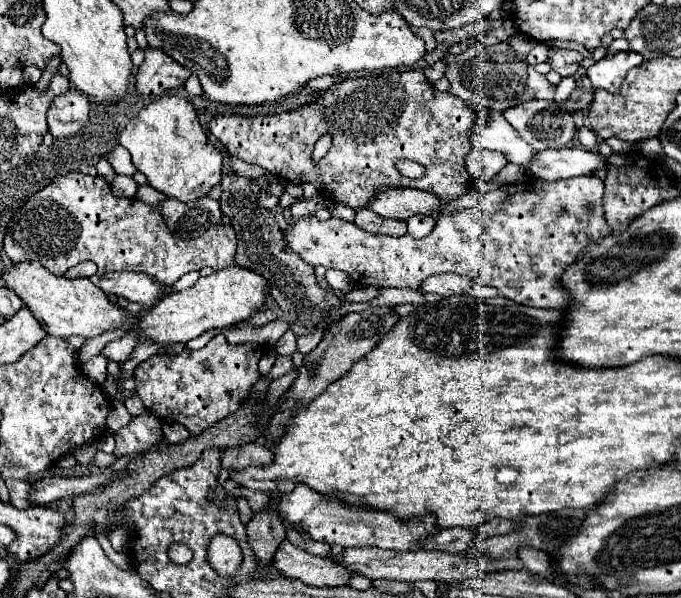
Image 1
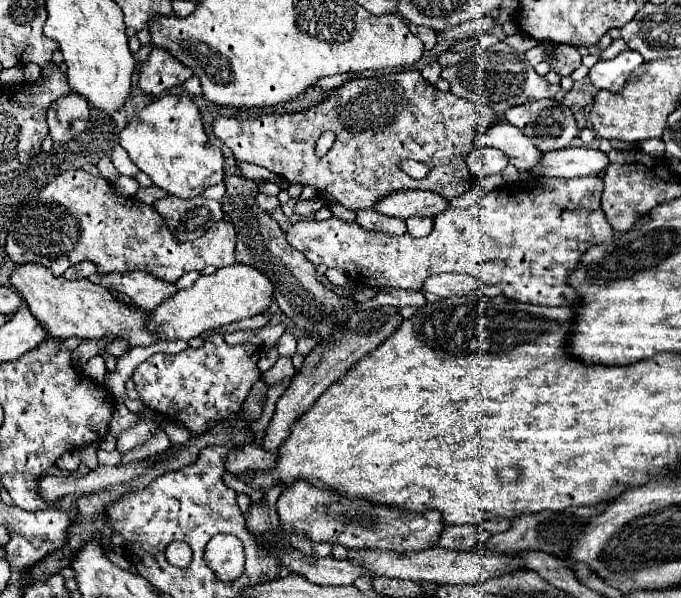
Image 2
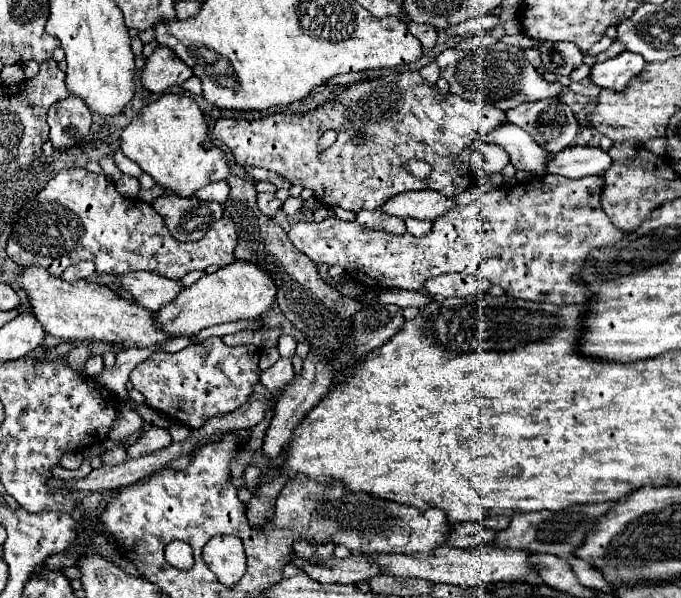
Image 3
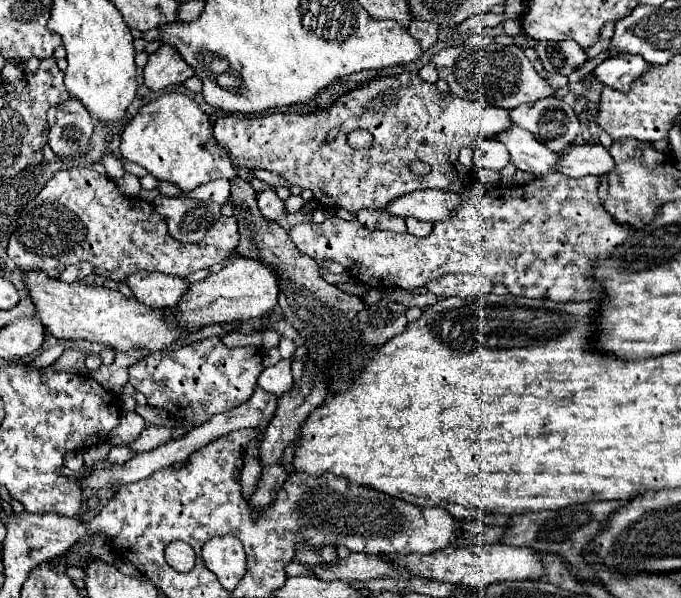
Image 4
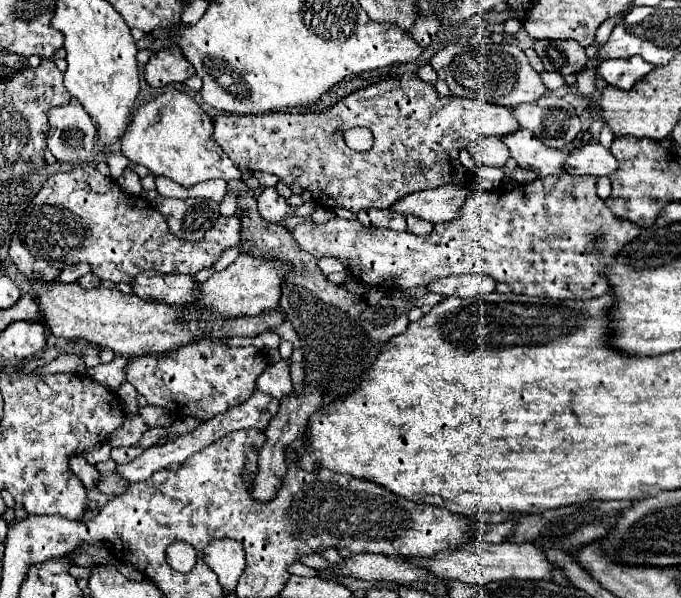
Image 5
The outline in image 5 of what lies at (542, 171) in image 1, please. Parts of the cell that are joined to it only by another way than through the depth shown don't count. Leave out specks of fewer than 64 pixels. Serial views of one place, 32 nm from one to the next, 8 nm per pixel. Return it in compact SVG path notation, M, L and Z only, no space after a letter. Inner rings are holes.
M590 142L584 148L576 148L568 156L568 174L572 176L610 176L616 170L616 158L600 142Z

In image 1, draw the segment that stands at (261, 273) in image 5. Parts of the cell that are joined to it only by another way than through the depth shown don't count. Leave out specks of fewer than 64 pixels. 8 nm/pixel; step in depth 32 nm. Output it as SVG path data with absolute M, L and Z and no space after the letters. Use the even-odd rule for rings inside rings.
M232 266L224 270L216 270L214 274L206 278L198 278L198 282L182 292L172 292L160 304L152 310L148 310L142 316L142 322L138 326L140 332L144 332L150 340L160 344L170 342L188 342L202 332L214 330L214 328L226 328L230 324L242 322L262 310L268 298L268 280L260 276L258 272L244 268L244 266Z

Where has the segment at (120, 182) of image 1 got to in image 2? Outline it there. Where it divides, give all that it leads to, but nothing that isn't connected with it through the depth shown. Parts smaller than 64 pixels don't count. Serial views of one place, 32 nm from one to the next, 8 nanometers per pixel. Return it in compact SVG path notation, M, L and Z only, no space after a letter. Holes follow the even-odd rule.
M120 176L116 182L114 182L114 188L116 188L116 194L120 196L126 196L126 198L134 198L140 184L136 182L136 178L128 178L128 176Z

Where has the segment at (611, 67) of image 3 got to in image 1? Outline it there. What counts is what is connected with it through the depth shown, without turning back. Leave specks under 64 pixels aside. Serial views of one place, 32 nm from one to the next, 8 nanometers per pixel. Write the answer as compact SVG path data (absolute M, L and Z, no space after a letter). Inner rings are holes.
M618 52L612 58L598 60L590 70L588 78L594 88L604 88L612 94L620 92L620 86L628 74L628 70L642 64L642 56L638 52Z

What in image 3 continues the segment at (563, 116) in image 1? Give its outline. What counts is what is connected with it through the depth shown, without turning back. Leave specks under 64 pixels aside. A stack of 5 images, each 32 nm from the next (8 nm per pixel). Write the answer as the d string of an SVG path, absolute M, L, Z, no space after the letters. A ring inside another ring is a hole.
M558 98L524 102L506 112L508 122L524 128L548 152L560 152L572 146L580 126L568 104Z

